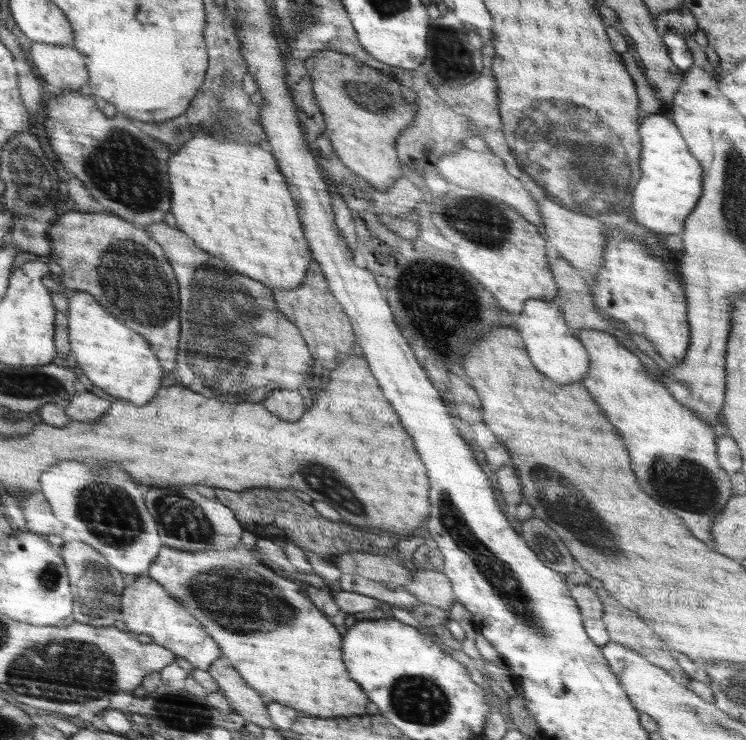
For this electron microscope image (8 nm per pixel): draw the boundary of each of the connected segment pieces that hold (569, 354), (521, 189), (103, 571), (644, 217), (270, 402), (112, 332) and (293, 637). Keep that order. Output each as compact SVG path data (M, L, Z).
M528 299L516 318L516 328L524 338L526 352L534 366L558 384L580 383L588 372L589 354L580 339L569 330L563 312L554 300Z
M464 146L444 153L439 156L437 162L438 164L434 164L434 167L446 181L465 189L472 189L493 196L505 202L508 206L516 209L527 222L534 224L539 233L544 236L544 224L540 216L536 194L528 191L520 179L510 176L505 169L505 162L492 151L475 151Z
M64 542L58 553L66 563L74 603L72 614L76 622L84 622L90 626L114 625L121 607L121 594L129 585L128 582L118 584L118 571L114 574L114 568L110 567L106 558L83 542Z
M661 113L641 119L638 134L642 140L642 176L632 191L631 219L661 236L682 234L685 220L702 194L702 165L690 154L679 128Z
M297 389L273 390L261 403L266 410L274 412L282 420L294 422L306 412L304 400Z
M74 291L68 299L68 340L71 364L83 373L94 386L106 393L142 406L150 402L165 376L157 356L143 336L128 330L120 320L92 296L84 291Z
M163 545L146 573L183 604L216 641L232 668L265 698L320 719L366 714L368 698L360 686L356 686L357 682L348 678L340 650L340 632L326 620L326 614L314 606L300 582L276 575L270 567L262 566L254 554L252 548L243 545L216 552L184 552Z

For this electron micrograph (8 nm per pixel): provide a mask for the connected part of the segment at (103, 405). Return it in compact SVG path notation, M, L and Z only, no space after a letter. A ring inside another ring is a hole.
M79 388L64 409L68 418L76 422L94 422L105 414L110 405L110 401L94 395L92 391Z

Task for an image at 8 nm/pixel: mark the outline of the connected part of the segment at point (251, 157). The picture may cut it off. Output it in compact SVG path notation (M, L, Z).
M204 131L185 136L178 146L182 148L176 154L172 152L167 160L171 186L169 212L176 218L177 230L186 233L198 248L222 258L236 272L264 282L266 286L282 290L300 286L310 264L310 248L304 240L296 206L274 155L258 145L240 143L228 137L220 139Z

